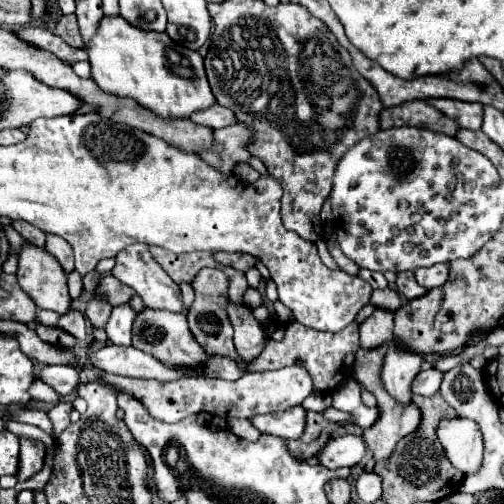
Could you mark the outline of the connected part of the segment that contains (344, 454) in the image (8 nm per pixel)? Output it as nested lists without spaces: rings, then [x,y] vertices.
[[[347,434],[347,436],[339,436],[339,438],[329,440],[321,450],[319,462],[329,470],[343,468],[343,466],[353,468],[361,462],[363,456],[365,456],[363,438]]]

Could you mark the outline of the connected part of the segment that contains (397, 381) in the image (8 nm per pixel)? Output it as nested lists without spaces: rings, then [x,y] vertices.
[[[391,342],[385,364],[383,364],[383,384],[385,390],[399,402],[399,404],[411,404],[411,382],[415,380],[415,374],[421,372],[423,358],[413,352],[399,350],[395,342]]]

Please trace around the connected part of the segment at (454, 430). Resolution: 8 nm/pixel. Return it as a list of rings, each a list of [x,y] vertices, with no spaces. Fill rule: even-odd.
[[[453,418],[443,420],[437,428],[439,442],[445,448],[449,462],[463,474],[473,474],[483,462],[483,438],[473,420]]]

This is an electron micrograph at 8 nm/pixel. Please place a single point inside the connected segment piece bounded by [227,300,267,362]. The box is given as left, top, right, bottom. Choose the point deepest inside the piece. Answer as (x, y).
(249, 339)

